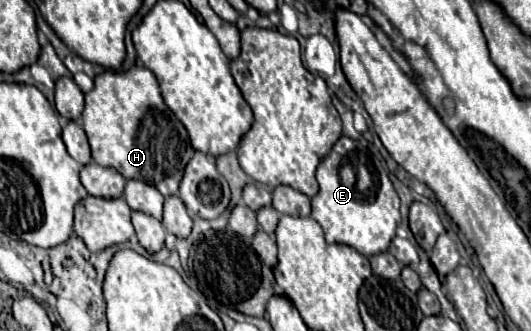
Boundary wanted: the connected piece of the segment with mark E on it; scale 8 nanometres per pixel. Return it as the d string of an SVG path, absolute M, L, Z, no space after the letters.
M342 135L334 143L330 153L320 161L320 165L316 169L316 179L318 179L320 191L310 199L312 217L322 227L326 241L328 243L346 243L366 257L386 251L392 237L396 235L396 227L400 223L400 199L398 199L398 193L396 193L392 181L388 179L388 173L372 161L370 151L360 141Z

